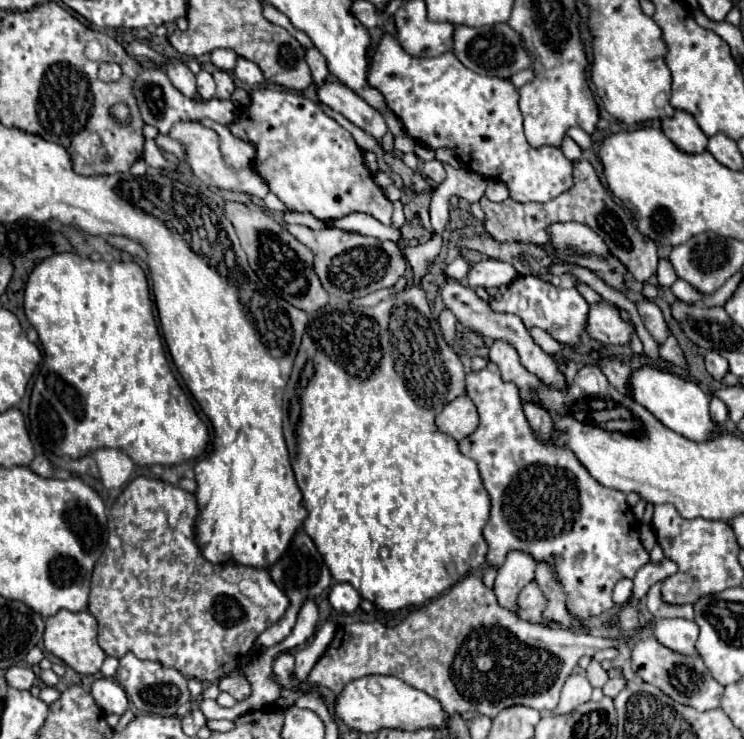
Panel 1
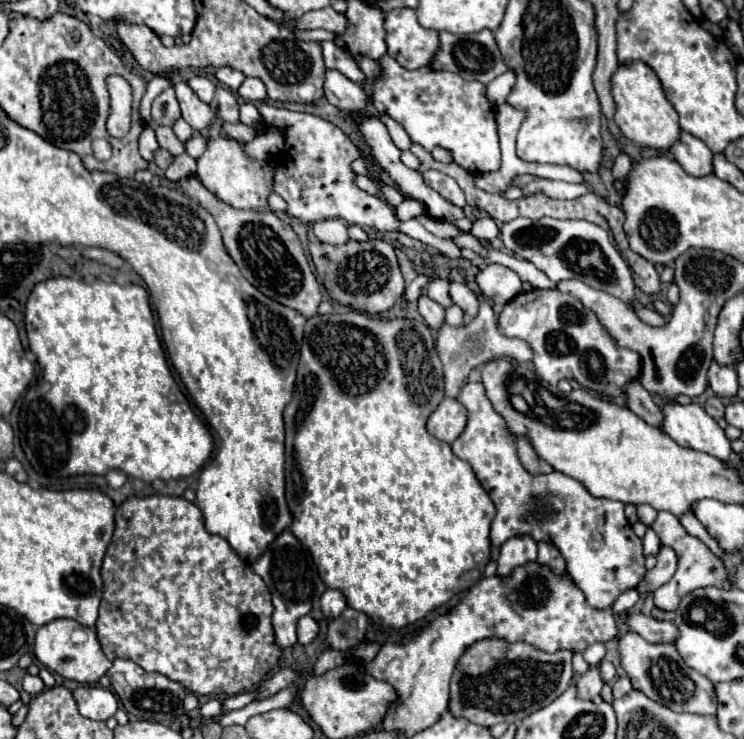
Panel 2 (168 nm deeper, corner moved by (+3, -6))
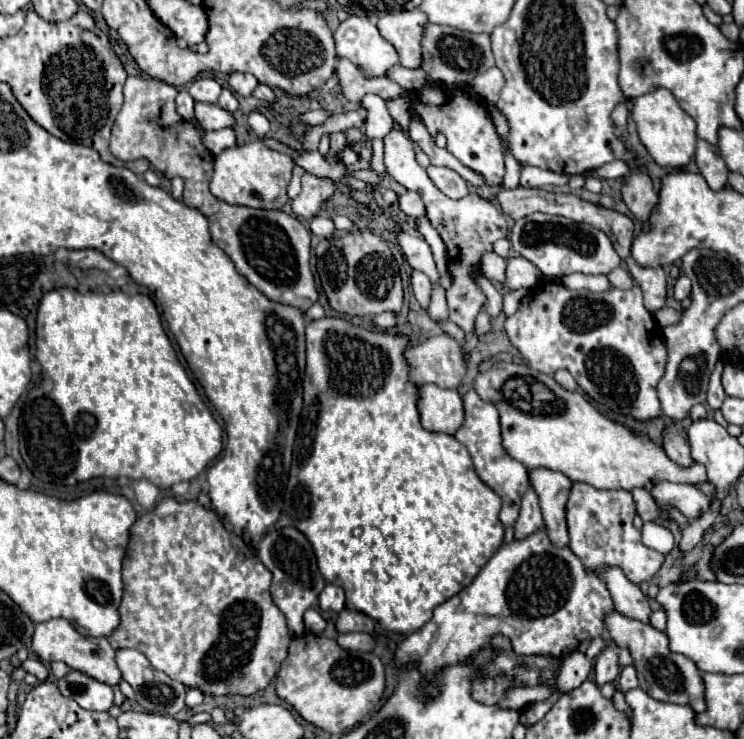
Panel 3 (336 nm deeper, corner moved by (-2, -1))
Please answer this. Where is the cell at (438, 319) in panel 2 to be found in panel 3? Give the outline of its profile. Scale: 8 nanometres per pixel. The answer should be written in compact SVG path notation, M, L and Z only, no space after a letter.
M413 271L411 285L413 285L413 293L415 293L415 299L419 301L419 305L423 309L427 309L429 301L431 301L431 289L433 289L429 277L425 273L421 273L421 271Z

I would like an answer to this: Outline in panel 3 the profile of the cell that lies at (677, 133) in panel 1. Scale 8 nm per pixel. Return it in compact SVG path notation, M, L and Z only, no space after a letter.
M697 139L697 149L695 149L695 165L699 169L699 173L705 177L707 185L713 191L719 191L727 185L727 165L721 159L719 147L711 145L703 139Z

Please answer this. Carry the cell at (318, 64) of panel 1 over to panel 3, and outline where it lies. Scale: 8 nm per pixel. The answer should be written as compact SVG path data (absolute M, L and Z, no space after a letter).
M367 93L361 99L361 107L367 111L365 127L367 127L367 139L362 148L359 157L370 160L372 157L372 139L375 137L385 137L393 129L393 119L387 113L385 101L373 93Z

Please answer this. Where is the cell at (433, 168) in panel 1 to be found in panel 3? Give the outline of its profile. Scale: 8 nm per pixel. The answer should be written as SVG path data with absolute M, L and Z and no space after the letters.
M429 165L427 173L429 173L431 181L437 185L437 189L443 191L451 199L461 199L461 197L465 197L469 193L467 181L459 173L455 173L453 169Z

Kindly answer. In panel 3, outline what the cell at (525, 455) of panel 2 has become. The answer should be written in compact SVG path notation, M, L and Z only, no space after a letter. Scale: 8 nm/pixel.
M545 467L531 469L529 479L531 479L533 491L539 497L549 541L553 541L553 545L557 547L567 547L569 535L567 535L567 523L565 523L565 503L567 503L571 479L559 471L551 471Z

